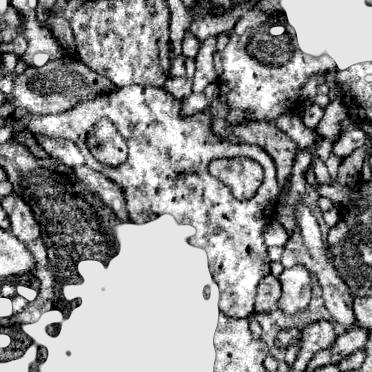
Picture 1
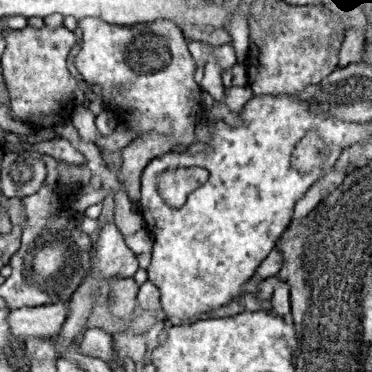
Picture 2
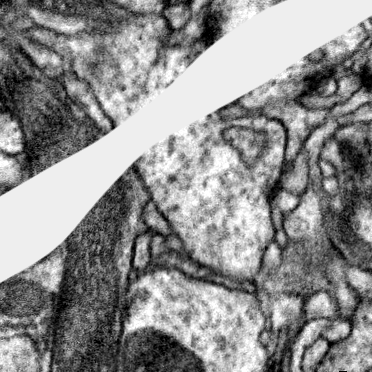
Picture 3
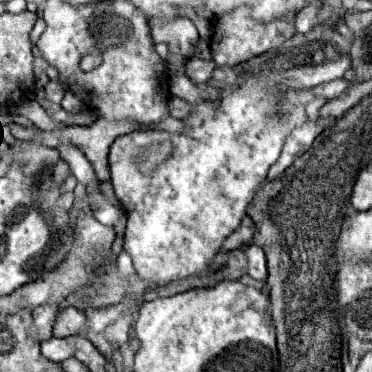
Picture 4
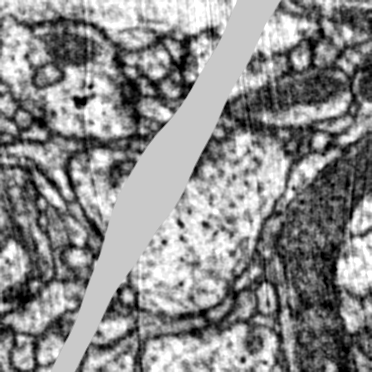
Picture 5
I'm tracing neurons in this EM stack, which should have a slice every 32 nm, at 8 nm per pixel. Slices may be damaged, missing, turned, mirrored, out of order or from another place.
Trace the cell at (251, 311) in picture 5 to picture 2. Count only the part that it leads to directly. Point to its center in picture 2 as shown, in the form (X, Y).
(268, 287)

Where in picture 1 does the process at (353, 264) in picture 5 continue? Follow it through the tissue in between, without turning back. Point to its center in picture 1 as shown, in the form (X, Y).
(0, 255)

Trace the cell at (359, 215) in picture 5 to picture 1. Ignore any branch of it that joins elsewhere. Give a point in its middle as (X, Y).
(23, 225)

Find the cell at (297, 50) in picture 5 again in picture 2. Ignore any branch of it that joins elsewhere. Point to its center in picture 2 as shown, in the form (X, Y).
(352, 51)

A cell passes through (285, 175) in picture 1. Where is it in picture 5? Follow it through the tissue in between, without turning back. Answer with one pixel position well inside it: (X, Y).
(50, 159)

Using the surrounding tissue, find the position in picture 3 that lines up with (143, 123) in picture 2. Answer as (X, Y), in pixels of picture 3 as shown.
(291, 87)

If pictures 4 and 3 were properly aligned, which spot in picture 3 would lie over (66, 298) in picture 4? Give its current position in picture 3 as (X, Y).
(328, 282)

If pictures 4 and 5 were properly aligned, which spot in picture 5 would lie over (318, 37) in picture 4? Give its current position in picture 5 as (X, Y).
(319, 71)

